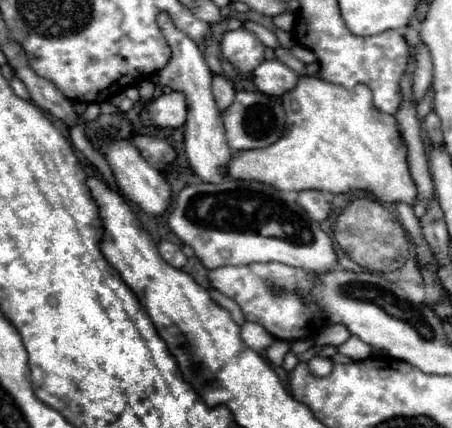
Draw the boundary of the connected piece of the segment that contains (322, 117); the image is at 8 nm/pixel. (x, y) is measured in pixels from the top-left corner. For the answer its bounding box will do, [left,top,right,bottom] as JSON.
[228,77,418,203]

